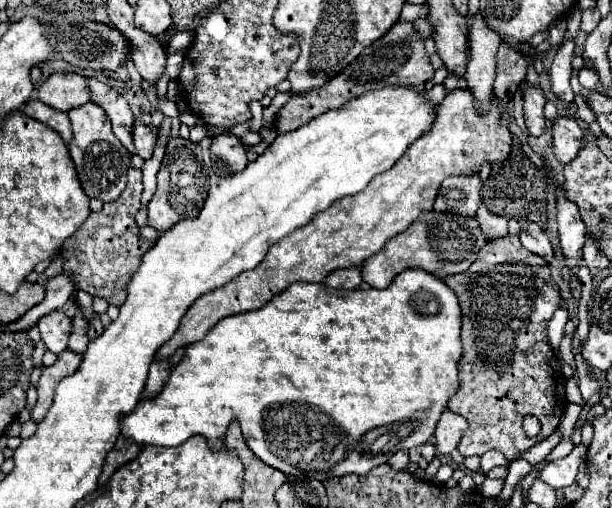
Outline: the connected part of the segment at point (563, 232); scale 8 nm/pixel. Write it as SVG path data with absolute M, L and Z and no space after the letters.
M558 186L556 188L556 222L558 222L562 252L566 256L564 264L576 270L576 266L582 260L582 246L586 242L586 228L582 222L580 210L576 208L576 204L568 202L566 198L568 196L564 196L564 188Z

